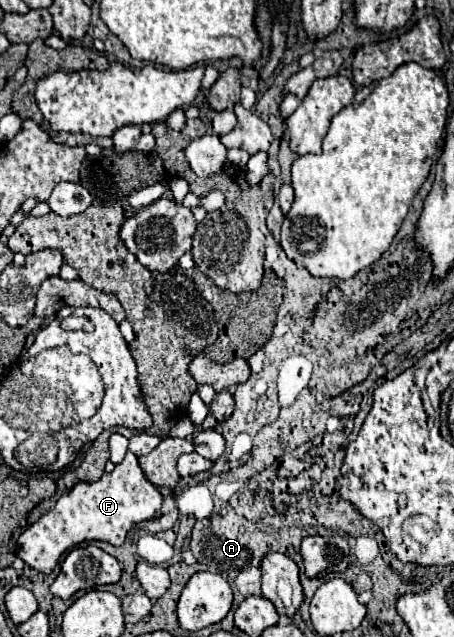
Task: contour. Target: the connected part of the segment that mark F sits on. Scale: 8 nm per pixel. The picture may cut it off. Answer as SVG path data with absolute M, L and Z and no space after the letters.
M128 452L126 458L96 482L76 482L68 494L62 494L56 506L34 522L18 540L18 556L34 570L50 574L58 558L84 540L104 540L122 546L126 532L144 520L152 520L162 508L162 494L138 466L138 458Z

